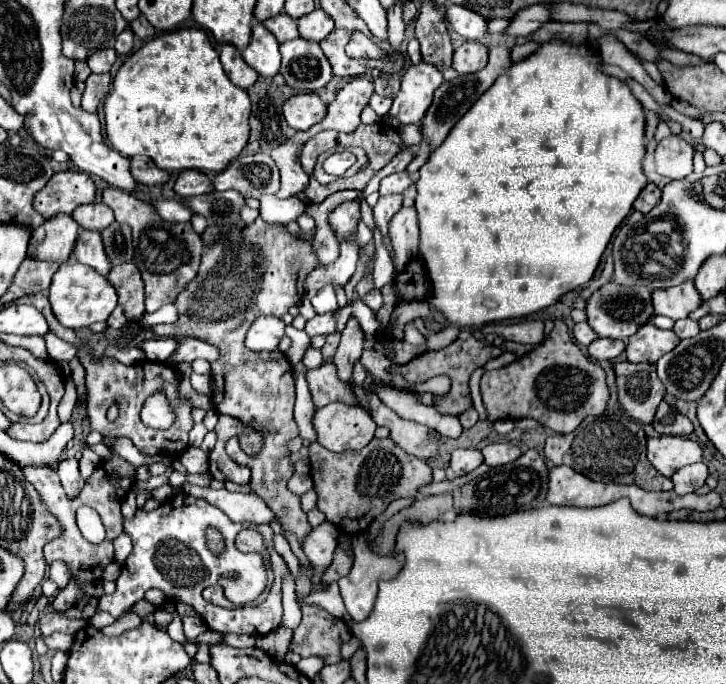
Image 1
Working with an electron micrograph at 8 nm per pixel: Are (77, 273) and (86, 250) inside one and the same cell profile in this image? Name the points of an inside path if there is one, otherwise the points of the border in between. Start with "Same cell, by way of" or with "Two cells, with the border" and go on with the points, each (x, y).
Two cells, with the border (73, 259), (75, 261), (81, 262), (82, 264), (91, 266), (97, 273), (102, 274), (102, 276), (107, 276)

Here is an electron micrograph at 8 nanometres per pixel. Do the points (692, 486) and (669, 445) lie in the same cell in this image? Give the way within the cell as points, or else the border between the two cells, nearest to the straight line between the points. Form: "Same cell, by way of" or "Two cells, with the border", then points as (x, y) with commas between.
Two cells, with the border (671, 477), (678, 470), (684, 468), (684, 466), (689, 466), (690, 464), (695, 464), (702, 461)

